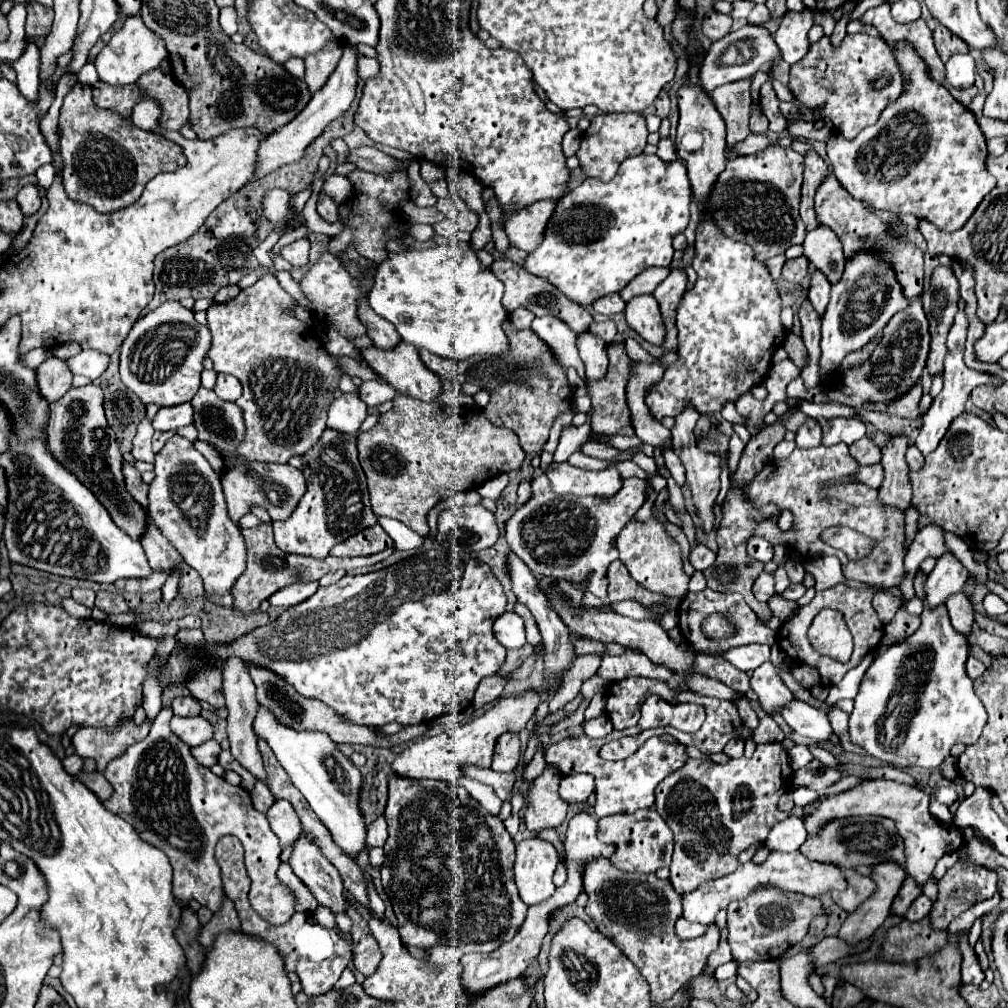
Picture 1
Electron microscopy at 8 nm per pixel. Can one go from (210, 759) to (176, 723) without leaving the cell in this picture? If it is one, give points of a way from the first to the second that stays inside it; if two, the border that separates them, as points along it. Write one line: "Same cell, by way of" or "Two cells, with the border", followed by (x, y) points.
Two cells, with the border (191, 748), (197, 747), (198, 745), (201, 745), (202, 743), (205, 743), (206, 741), (209, 741), (210, 739), (214, 738)

